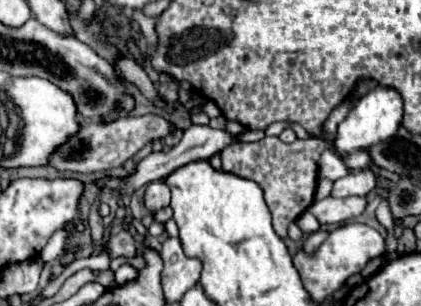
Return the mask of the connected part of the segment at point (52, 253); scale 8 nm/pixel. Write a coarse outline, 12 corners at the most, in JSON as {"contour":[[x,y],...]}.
{"contour":[[57,230],[41,250],[41,260],[51,262],[65,254],[67,230]]}

